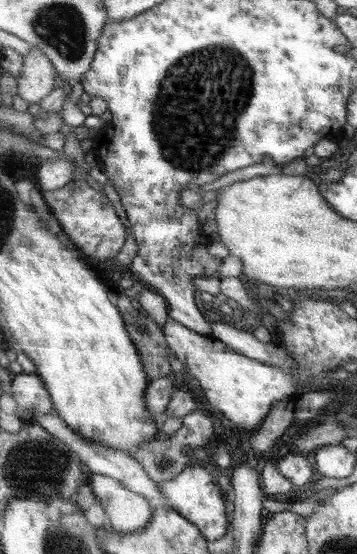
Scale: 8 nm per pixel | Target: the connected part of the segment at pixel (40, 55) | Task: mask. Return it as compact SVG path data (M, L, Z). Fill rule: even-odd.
M32 46L23 57L21 73L16 77L18 96L32 104L39 103L54 91L57 72L51 60L38 47Z

